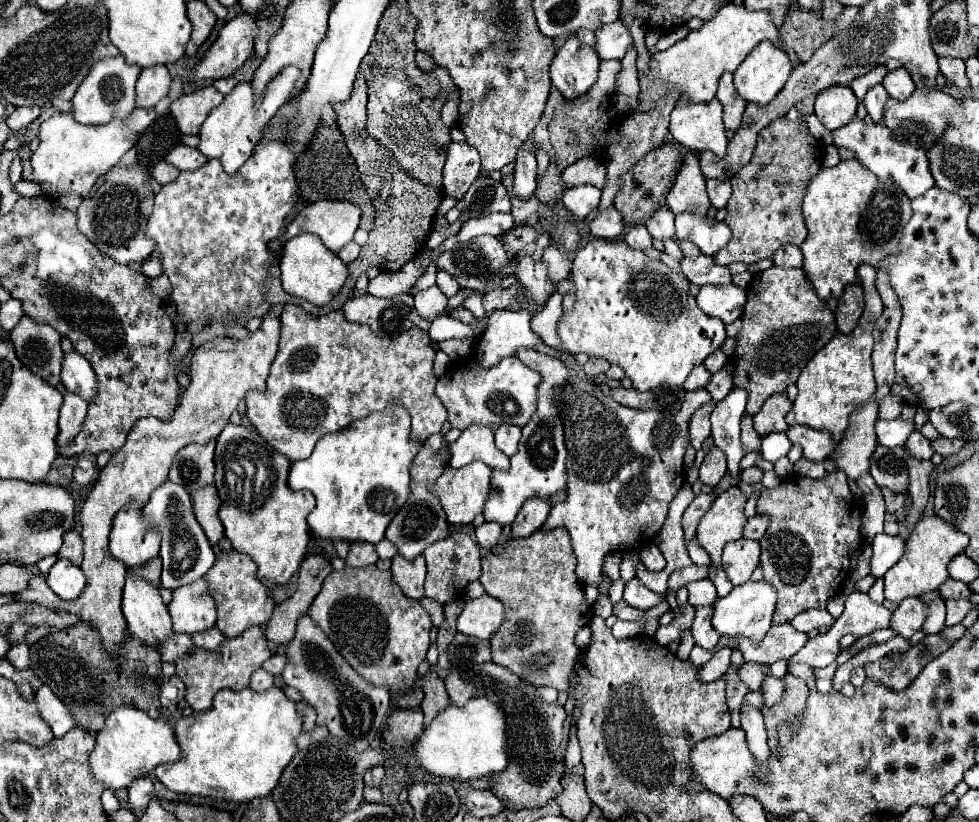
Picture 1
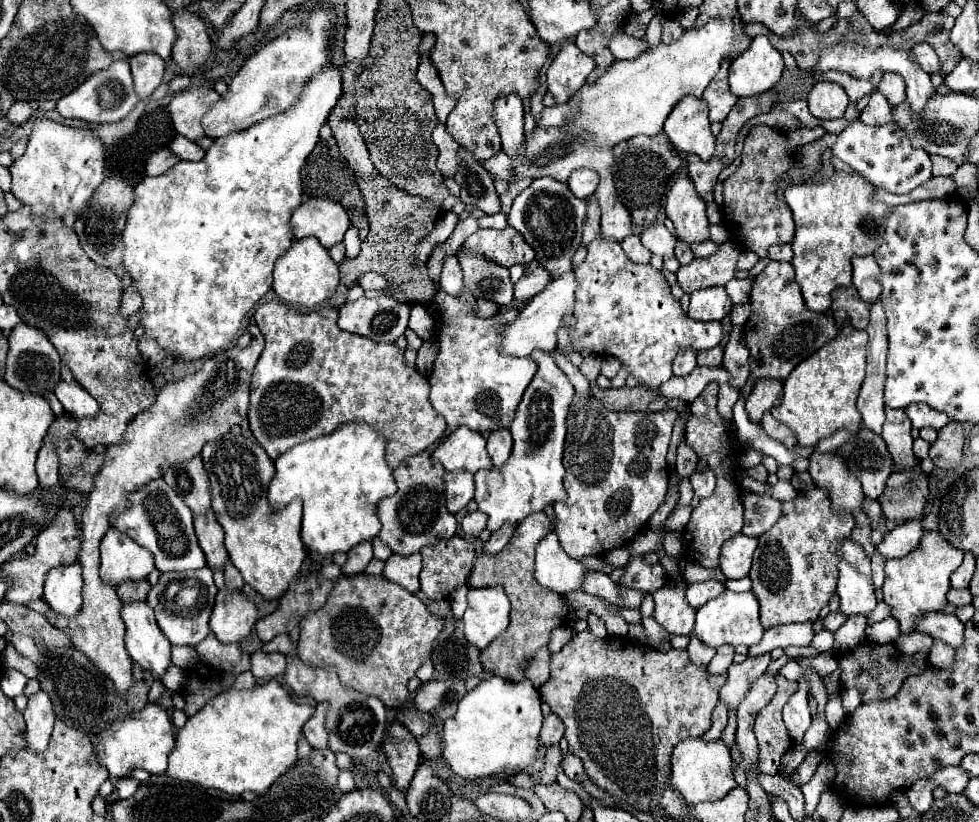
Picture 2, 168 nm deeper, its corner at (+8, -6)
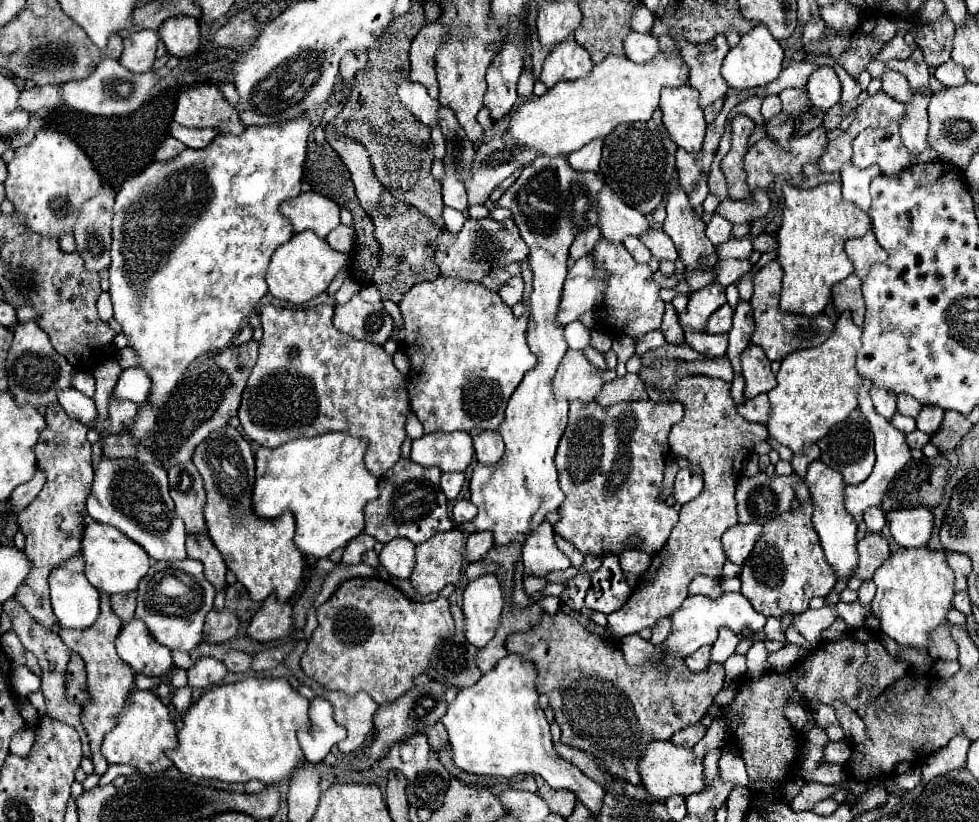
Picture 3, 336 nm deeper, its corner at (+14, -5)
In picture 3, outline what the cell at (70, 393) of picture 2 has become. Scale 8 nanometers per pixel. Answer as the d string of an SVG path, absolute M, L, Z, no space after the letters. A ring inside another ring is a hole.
M65 389L59 393L59 403L65 409L65 413L77 421L81 421L87 427L95 425L97 419L97 409L95 409L95 401L83 393L79 393L77 389Z

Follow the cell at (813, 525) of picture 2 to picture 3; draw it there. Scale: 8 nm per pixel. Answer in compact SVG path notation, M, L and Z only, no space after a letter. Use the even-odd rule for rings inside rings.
M807 499L797 511L787 511L781 517L765 523L761 539L755 543L751 555L743 563L741 593L765 617L785 617L785 613L803 613L809 599L827 597L837 581L835 569L825 561L817 531L811 523L813 503Z

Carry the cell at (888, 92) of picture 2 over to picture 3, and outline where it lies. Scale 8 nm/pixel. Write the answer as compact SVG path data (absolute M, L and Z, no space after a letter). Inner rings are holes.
M885 71L883 77L881 77L881 81L883 81L883 91L889 97L893 97L897 101L905 101L905 103L911 101L913 93L909 89L909 81L901 73L897 73L897 71Z

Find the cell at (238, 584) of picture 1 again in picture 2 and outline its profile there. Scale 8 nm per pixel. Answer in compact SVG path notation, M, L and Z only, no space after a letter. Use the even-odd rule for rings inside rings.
M221 588L211 614L211 632L223 644L241 642L257 622L257 606L241 590Z

